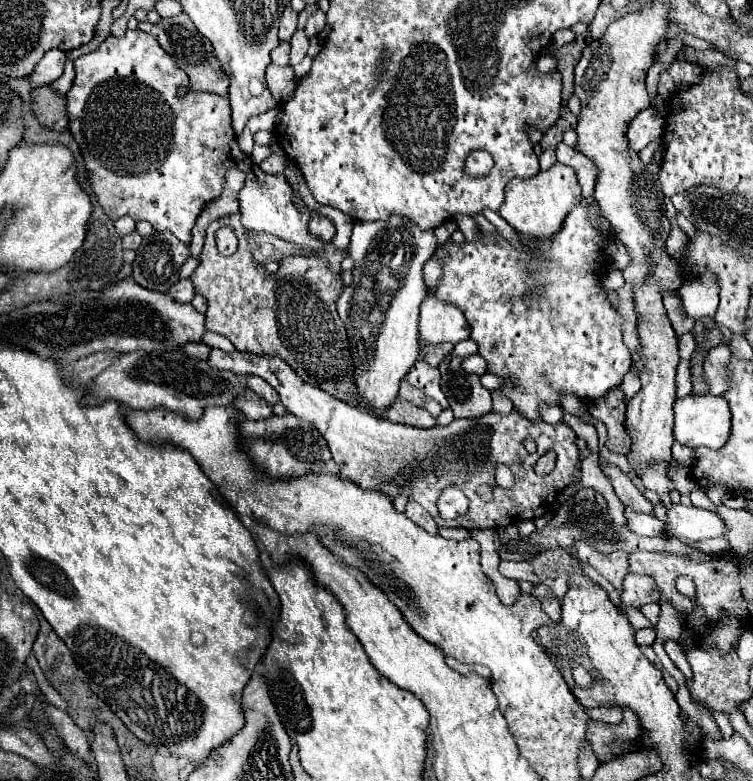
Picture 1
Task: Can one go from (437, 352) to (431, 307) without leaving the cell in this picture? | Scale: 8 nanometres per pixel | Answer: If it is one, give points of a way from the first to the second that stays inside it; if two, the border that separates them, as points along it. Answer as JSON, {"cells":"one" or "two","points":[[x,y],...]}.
{"cells":"two","points":[[422,347],[428,347],[428,345],[440,343],[453,343],[454,345]]}

